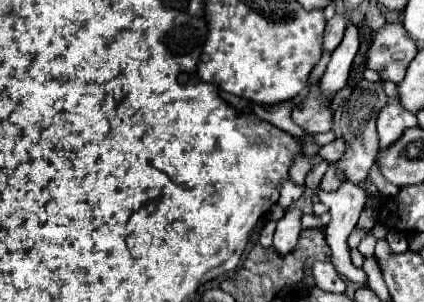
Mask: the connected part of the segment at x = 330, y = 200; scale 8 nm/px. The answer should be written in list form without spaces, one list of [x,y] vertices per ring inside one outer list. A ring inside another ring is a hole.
[[[343,184],[337,192],[320,191],[318,197],[323,204],[329,206],[329,214],[331,214],[331,222],[325,226],[325,240],[327,240],[329,248],[331,248],[329,262],[335,266],[335,270],[343,278],[347,278],[347,280],[351,280],[355,284],[367,284],[367,274],[361,268],[353,266],[353,262],[349,258],[349,246],[347,246],[347,238],[349,238],[351,230],[355,228],[357,218],[359,218],[361,210],[363,210],[363,206],[367,202],[367,194],[363,194],[363,188],[359,188],[357,184]]]

